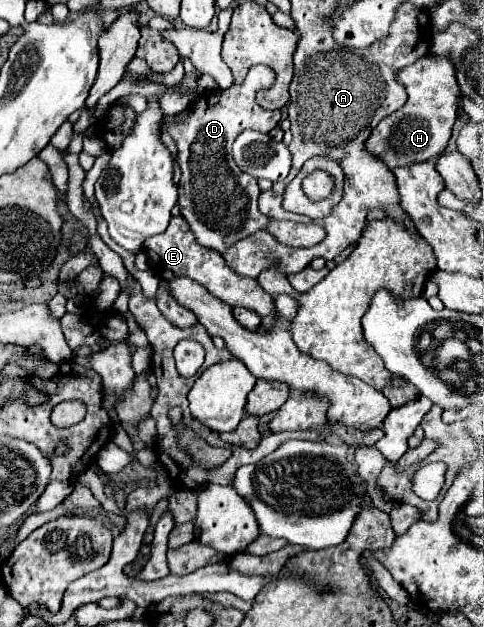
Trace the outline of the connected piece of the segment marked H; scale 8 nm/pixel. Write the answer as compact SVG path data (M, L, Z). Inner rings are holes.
M427 55L413 65L397 73L397 79L407 87L407 103L385 117L371 133L367 147L371 153L381 157L389 169L409 165L417 161L437 159L451 137L453 123L457 119L457 97L459 85L455 79L455 67L449 55Z

